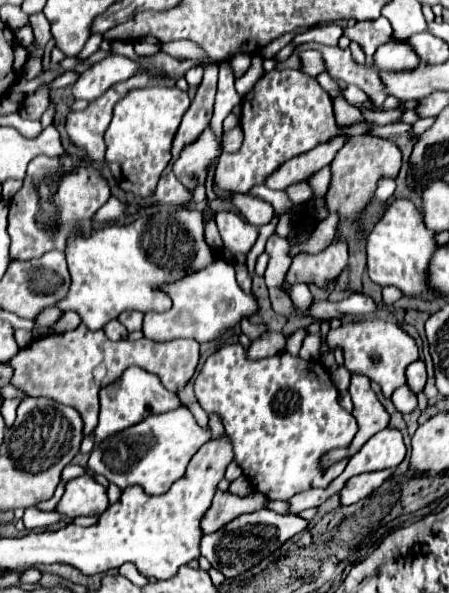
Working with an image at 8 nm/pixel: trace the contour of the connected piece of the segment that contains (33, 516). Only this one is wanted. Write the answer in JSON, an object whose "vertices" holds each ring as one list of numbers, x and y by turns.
{"vertices":[[30,507,30,509,26,509,24,511,24,525,26,525,26,529,38,529,38,527,50,527,50,525,54,525,54,523,60,523,60,521,64,521,64,523,72,523,72,519,70,517,64,517,64,515,58,515,58,513,46,513,46,511,40,511,40,509,36,509,36,507]]}

